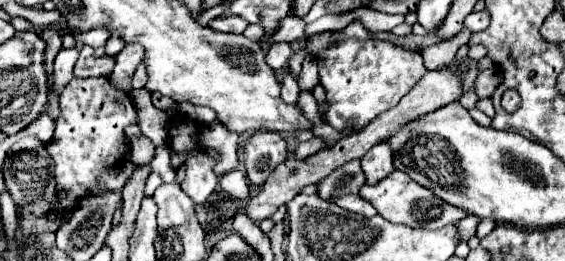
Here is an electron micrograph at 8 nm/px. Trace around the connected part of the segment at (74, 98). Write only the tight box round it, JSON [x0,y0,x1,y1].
[46,78,138,218]

